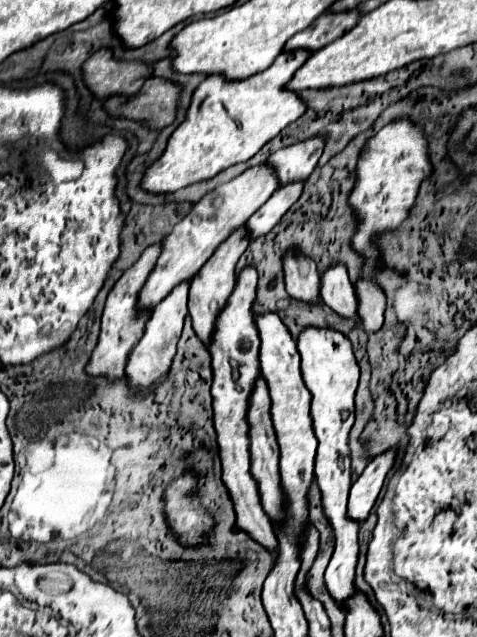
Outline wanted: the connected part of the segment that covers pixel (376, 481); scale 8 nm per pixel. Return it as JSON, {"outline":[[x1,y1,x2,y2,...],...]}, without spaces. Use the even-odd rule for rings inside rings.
{"outline":[[386,451,378,457,374,457,368,467,364,469,364,473,358,477,358,481,350,487,348,493,348,515,352,515,352,519,360,519,360,523,366,521,370,509,376,503,376,497,384,485,384,479,388,475,388,471,394,465,394,457,396,451]]}

